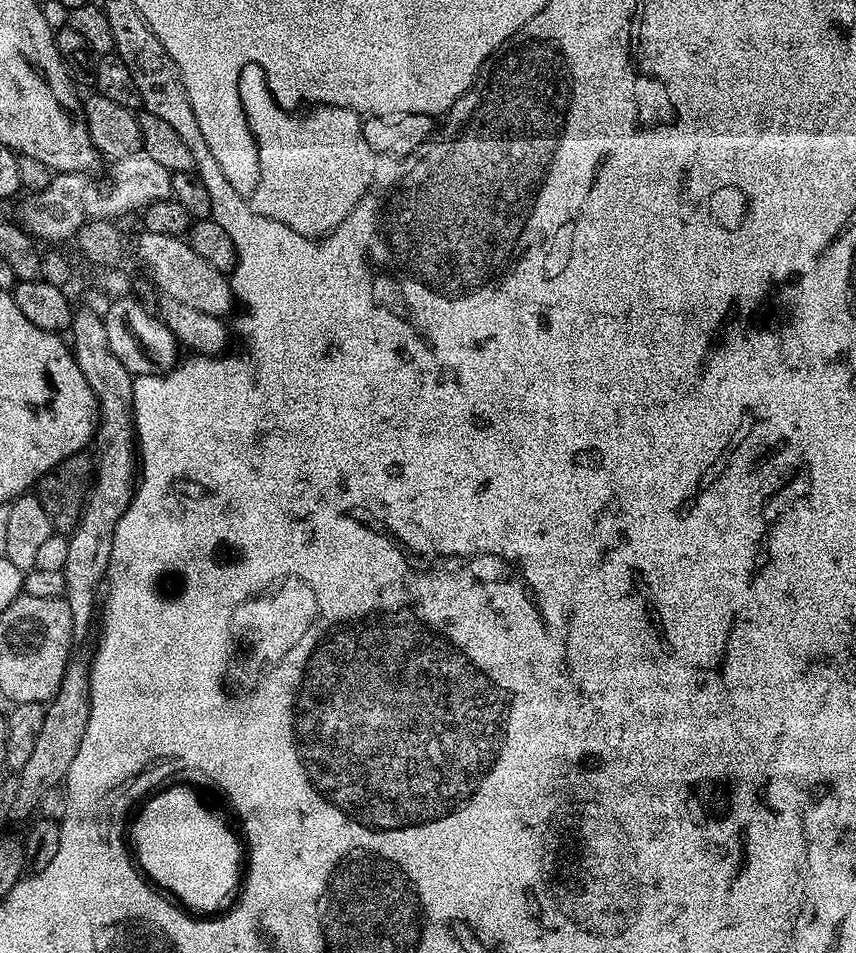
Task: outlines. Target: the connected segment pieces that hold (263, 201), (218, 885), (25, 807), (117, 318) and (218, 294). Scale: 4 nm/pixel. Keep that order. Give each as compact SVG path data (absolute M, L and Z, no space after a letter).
M242 66L238 78L238 94L245 120L258 146L258 186L250 198L253 210L267 220L282 222L282 226L290 226L300 236L322 238L331 233L332 224L336 224L341 216L351 208L360 195L365 182L365 170L362 166L349 168L345 161L345 149L341 133L336 136L324 136L320 128L312 132L311 138L300 136L300 121L294 112L279 108L276 100L266 86L264 71L258 66Z
M167 788L149 795L143 801L144 809L140 813L137 811L131 821L130 844L134 849L135 859L138 861L143 875L157 889L163 890L169 897L179 901L185 909L196 914L219 913L229 907L228 895L232 891L232 895L237 891L242 880L241 841L238 836L238 841L236 841L231 826L214 809L207 808L190 789Z
M69 659L64 667L62 682L58 690L47 701L42 731L38 734L38 743L30 753L26 766L18 770L16 780L16 797L13 813L17 817L28 816L40 804L40 799L47 792L63 785L68 778L70 762L74 762L74 754L78 754L78 746L82 746L82 734L86 732L86 722L90 718L90 678L88 677L89 661Z
M116 298L111 301L108 312L103 313L106 326L106 338L110 342L110 350L122 366L138 377L146 371L149 375L168 372L177 363L178 345L172 331L164 325L159 315L147 312L136 300Z
M143 231L141 235L136 240L136 256L165 299L185 303L211 316L227 317L232 306L235 307L236 299L231 281L222 272L195 254L183 237L148 231Z

